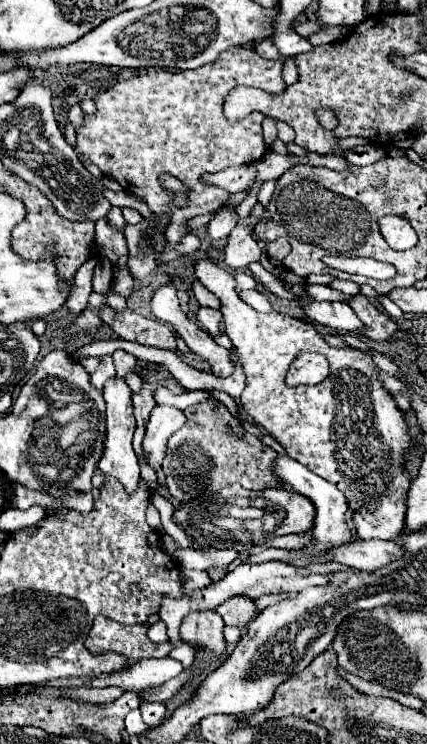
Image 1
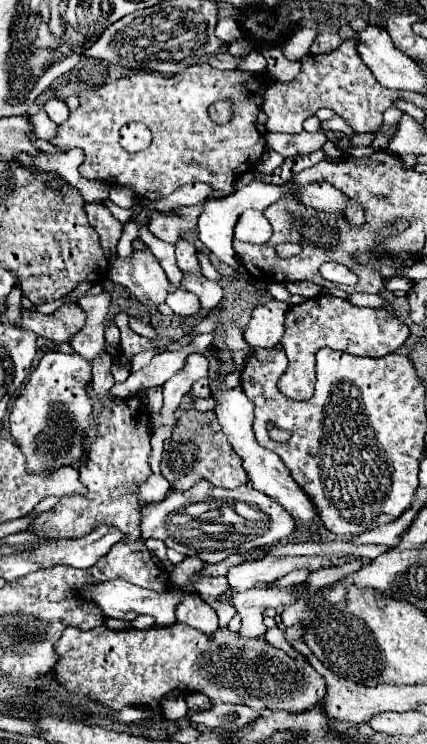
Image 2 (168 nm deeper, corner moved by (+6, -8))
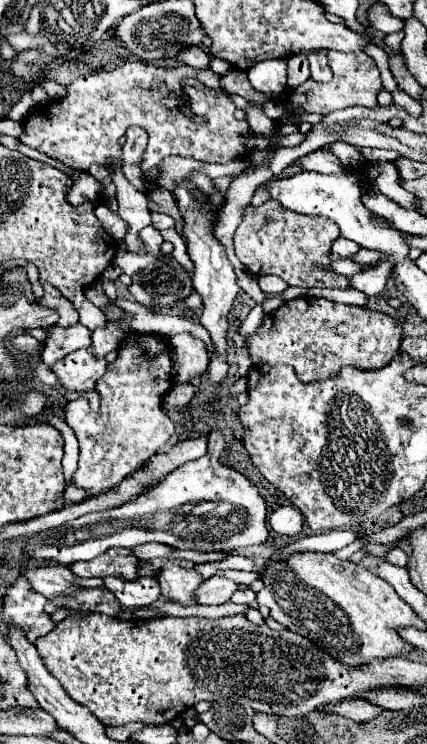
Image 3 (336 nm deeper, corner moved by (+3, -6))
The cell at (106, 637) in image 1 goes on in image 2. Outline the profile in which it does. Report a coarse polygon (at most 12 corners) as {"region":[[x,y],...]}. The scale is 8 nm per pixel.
{"region":[[64,628],[54,680],[110,710],[172,690],[304,712],[326,680],[228,628]]}

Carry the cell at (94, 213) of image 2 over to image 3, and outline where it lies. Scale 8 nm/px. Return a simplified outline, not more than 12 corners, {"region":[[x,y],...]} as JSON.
{"region":[[91,174],[73,176],[69,202],[97,204],[103,184]]}

